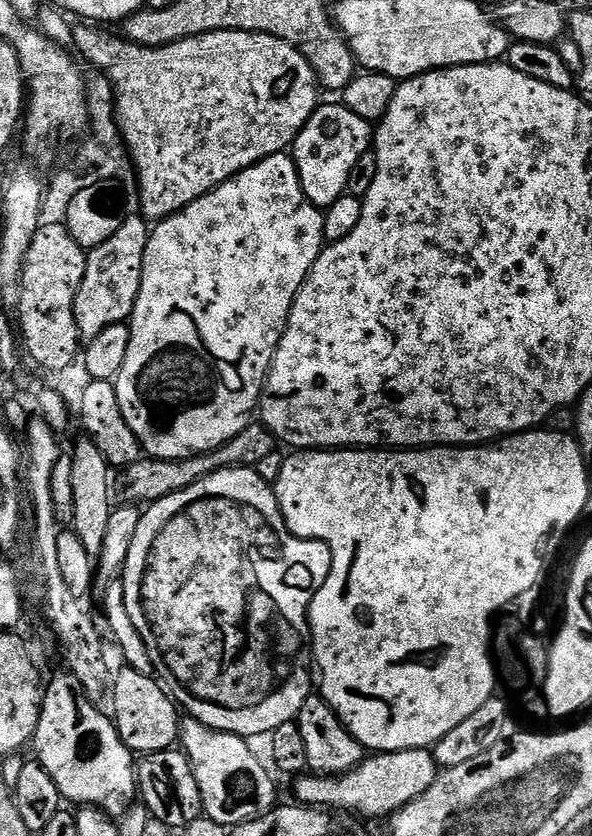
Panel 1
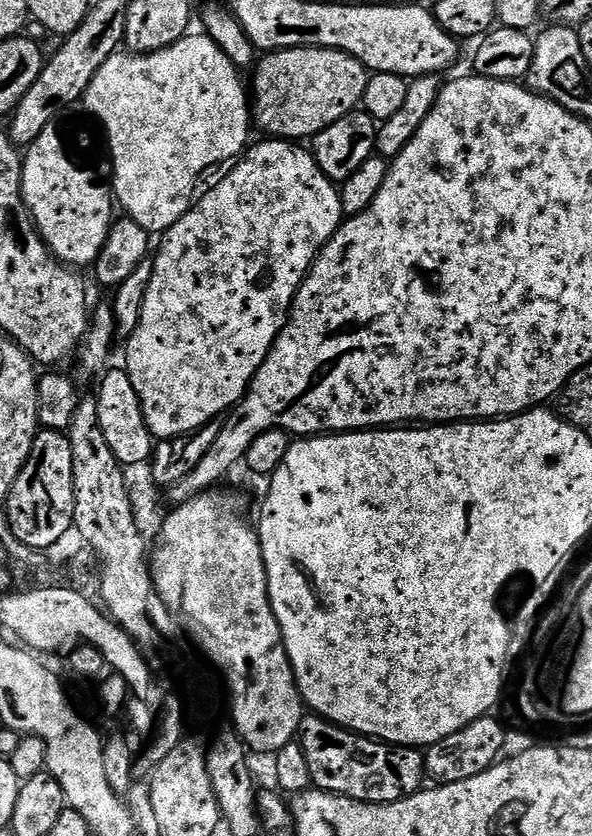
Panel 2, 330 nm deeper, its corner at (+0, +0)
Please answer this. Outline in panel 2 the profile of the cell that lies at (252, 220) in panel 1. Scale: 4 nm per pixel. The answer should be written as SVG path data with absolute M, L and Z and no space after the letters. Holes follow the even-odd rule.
M264 138L261 144L255 144L253 143L243 157L231 165L233 168L229 176L222 177L204 197L201 195L188 209L187 214L178 218L178 222L174 222L174 226L170 226L168 231L163 233L161 240L164 241L161 242L160 249L157 252L155 249L154 252L154 274L146 290L142 318L134 334L126 340L128 344L126 371L130 382L134 382L134 390L138 390L146 426L157 441L175 440L178 436L197 432L206 422L223 417L243 400L252 384L254 374L258 374L262 362L266 362L266 354L270 354L274 342L280 337L280 331L284 329L284 323L288 320L298 290L303 286L304 279L308 277L312 263L318 253L324 249L328 239L340 229L345 219L339 187L329 180L326 174L322 174L318 162L307 147L283 138Z

